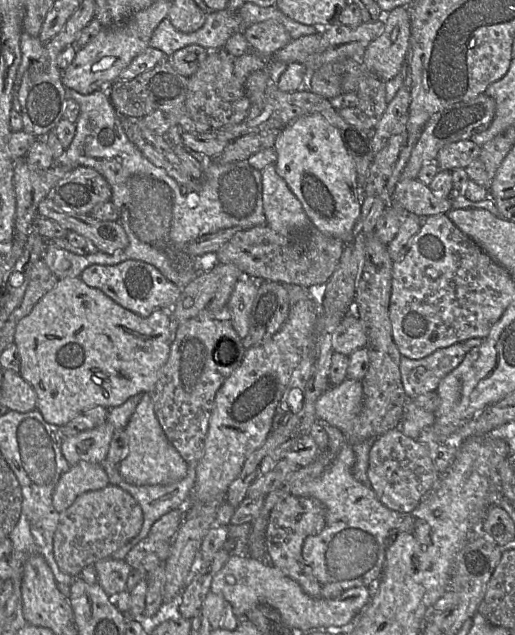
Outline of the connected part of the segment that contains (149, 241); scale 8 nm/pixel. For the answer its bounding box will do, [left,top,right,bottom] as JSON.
[43,88,266,289]

